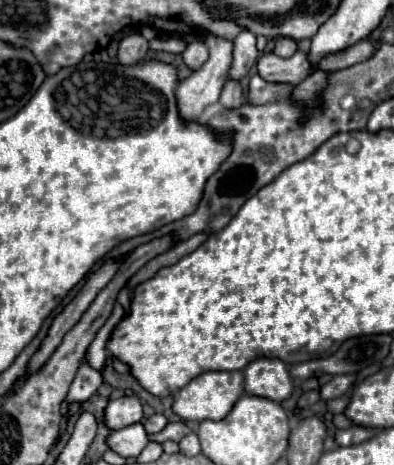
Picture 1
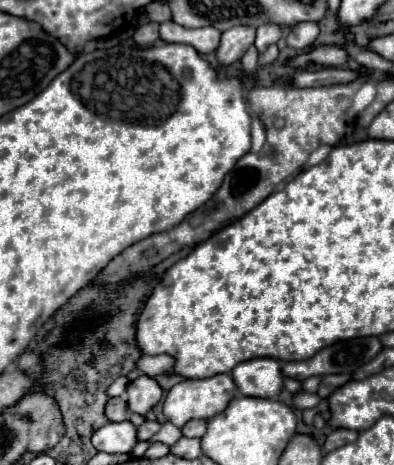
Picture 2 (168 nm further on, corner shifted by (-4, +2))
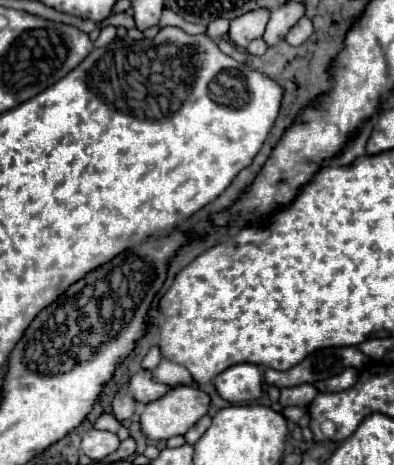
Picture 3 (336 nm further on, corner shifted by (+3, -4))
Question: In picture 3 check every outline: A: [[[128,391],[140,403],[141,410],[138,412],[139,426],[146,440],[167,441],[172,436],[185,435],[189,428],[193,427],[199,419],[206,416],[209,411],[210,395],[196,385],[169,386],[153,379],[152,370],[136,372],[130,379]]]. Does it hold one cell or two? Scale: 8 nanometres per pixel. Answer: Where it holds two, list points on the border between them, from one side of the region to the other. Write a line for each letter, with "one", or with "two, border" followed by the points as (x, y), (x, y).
A: two, border (171, 386), (166, 393), (141, 406)

